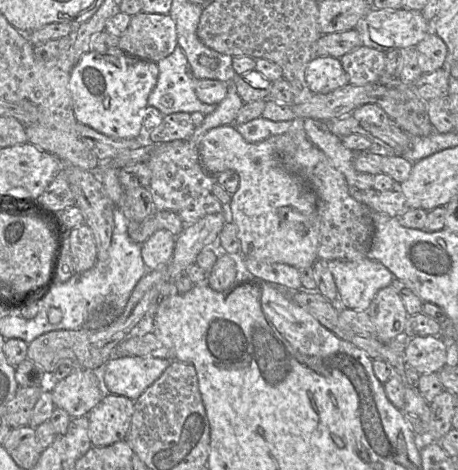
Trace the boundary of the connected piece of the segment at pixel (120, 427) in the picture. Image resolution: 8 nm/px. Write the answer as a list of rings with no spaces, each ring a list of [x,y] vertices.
[[[105,393],[101,401],[86,415],[92,445],[109,446],[125,440],[133,412],[134,401],[124,396]]]

